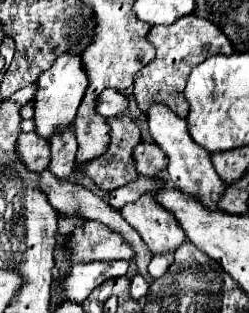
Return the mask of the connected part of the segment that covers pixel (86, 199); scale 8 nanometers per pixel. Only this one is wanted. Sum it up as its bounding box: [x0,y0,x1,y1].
[41,170,153,284]

